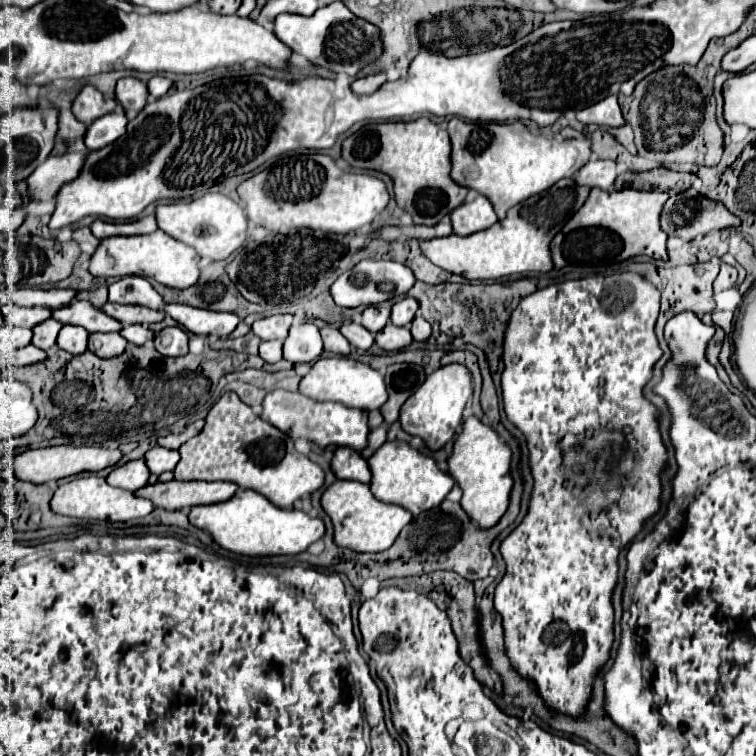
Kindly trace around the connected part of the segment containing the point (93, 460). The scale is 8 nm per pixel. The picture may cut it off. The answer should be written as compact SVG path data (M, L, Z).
M52 446L52 448L38 448L38 450L26 450L14 456L12 460L12 472L18 480L42 484L48 480L60 480L72 474L80 472L98 472L108 466L114 466L120 460L120 450L104 450L96 446Z

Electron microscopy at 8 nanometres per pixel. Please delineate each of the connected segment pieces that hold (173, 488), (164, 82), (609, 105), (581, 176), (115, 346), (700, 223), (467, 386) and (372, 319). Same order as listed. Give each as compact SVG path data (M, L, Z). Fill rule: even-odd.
M164 482L154 486L144 486L134 494L150 500L154 506L164 510L192 508L198 504L216 504L234 496L238 490L232 482Z
M154 76L154 78L150 78L150 82L148 82L148 90L150 90L150 96L152 96L152 98L164 96L164 94L170 90L170 86L172 86L172 80L168 80L168 78L164 78L164 76Z
M608 96L602 102L588 106L576 114L582 124L598 124L598 126L624 126L624 118L618 106L616 96Z
M590 160L574 176L576 184L588 188L600 188L600 190L612 190L614 180L616 180L614 160Z
M90 334L88 338L88 350L96 352L98 358L112 358L112 356L120 356L120 352L124 352L126 348L126 340L118 334Z
M694 188L670 196L660 212L660 228L668 236L678 236L682 240L694 240L710 230L736 228L738 224L740 220L722 204L706 200Z
M448 364L432 372L424 384L402 404L400 424L410 436L420 436L430 450L440 450L448 440L454 438L456 428L462 422L462 410L472 398L472 382L468 368L460 364Z
M368 306L364 312L362 312L362 326L368 328L372 334L380 332L380 328L386 326L390 318L390 308L386 306Z

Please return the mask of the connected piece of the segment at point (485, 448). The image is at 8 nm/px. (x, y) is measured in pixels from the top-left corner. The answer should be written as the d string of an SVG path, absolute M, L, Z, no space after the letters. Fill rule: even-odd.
M468 416L464 420L462 432L456 436L452 454L448 458L448 474L462 490L462 510L480 528L496 526L508 508L508 496L512 490L512 478L508 474L510 454L510 448L490 426L482 424L476 416Z

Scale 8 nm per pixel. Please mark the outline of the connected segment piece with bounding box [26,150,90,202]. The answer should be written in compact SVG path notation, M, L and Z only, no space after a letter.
M90 150L84 152L68 152L62 156L50 156L42 166L38 166L32 176L28 176L28 200L48 202L56 196L56 192L70 180L74 180Z

